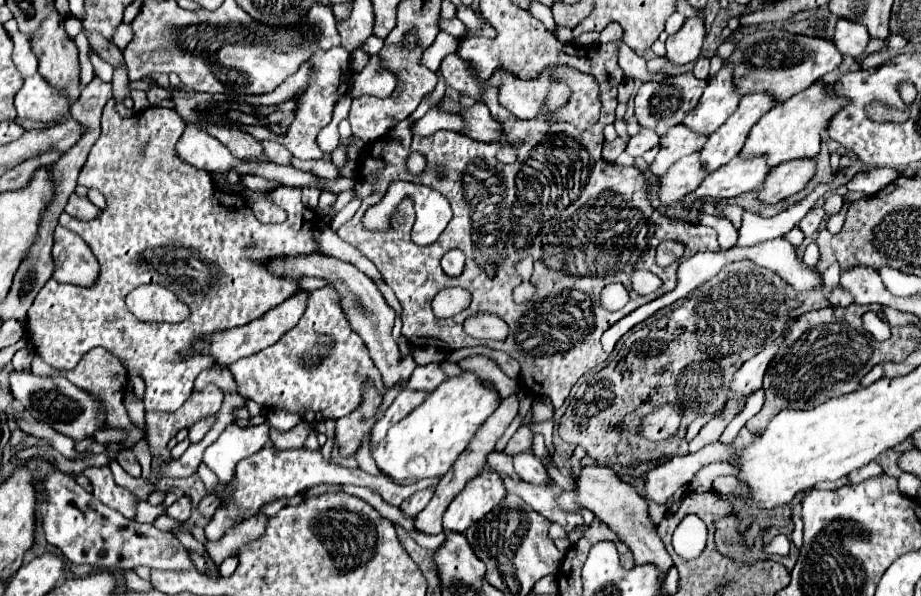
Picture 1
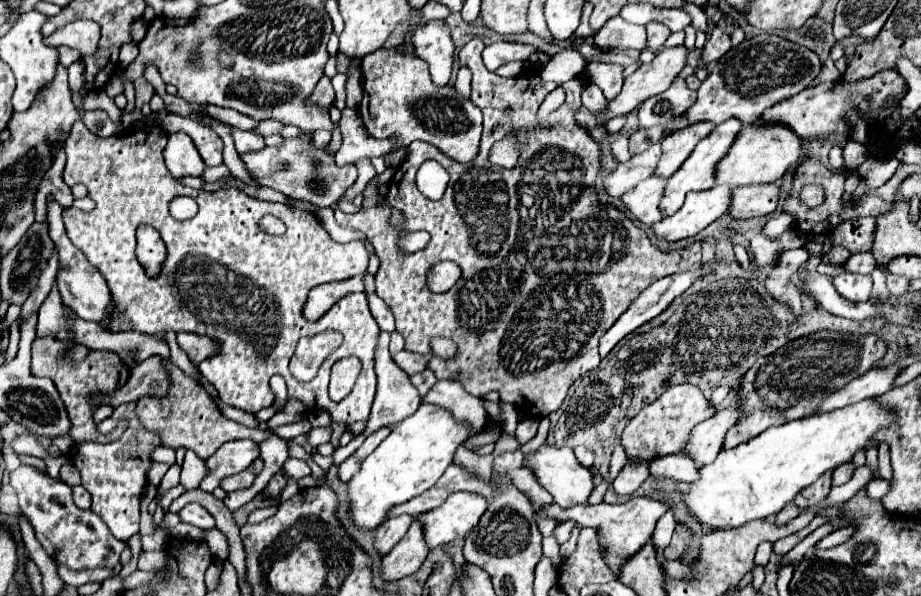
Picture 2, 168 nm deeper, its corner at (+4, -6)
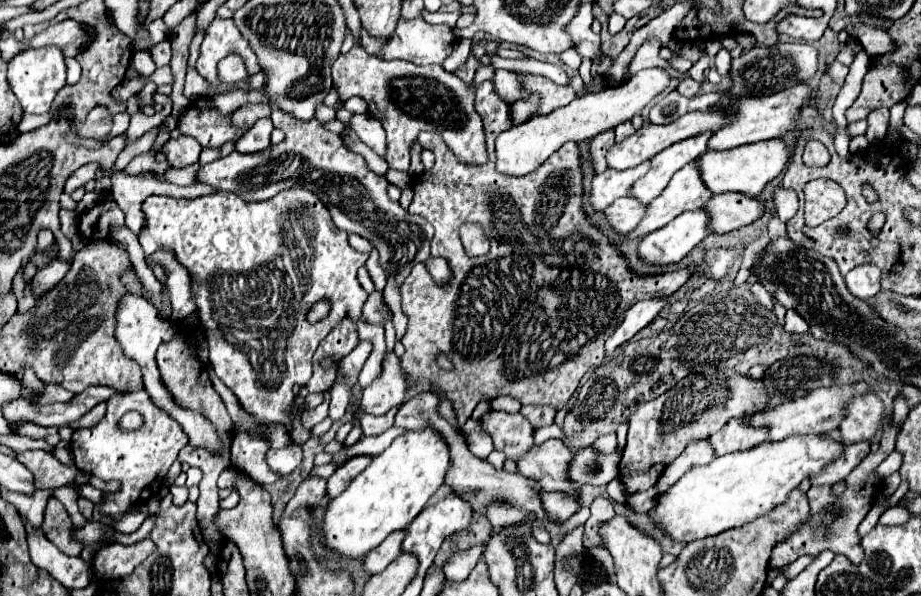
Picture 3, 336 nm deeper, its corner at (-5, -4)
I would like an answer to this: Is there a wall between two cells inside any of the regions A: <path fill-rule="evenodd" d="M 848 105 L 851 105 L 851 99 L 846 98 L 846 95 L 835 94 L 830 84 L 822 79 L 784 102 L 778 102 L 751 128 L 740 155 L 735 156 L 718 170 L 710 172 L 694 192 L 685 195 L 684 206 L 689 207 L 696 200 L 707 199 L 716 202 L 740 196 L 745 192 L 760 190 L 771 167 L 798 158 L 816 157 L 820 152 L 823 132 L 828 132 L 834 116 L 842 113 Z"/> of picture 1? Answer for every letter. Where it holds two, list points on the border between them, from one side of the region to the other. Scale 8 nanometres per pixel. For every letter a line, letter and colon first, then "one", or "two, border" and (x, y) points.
A: two, border (739, 155), (753, 156), (764, 153), (770, 167)

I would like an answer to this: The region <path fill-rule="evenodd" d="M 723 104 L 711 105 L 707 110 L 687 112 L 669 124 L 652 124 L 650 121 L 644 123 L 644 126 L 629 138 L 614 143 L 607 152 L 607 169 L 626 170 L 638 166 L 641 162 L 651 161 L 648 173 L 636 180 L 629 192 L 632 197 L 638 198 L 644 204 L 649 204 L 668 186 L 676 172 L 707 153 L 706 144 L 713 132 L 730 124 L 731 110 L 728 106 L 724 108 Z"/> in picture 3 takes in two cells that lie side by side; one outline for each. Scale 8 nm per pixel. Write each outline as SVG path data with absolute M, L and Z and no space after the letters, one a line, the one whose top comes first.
M724 103L711 105L707 110L690 111L687 114L683 114L675 121L669 122L669 124L652 124L650 121L644 123L644 126L640 130L636 130L632 136L625 138L623 142L614 143L614 146L607 152L607 169L626 170L631 169L644 161L651 161L656 154L680 142L691 138L693 135L700 135L707 131L716 132L720 128L724 128L730 124L732 120L731 110L726 106L722 106Z
M707 131L700 135L693 135L656 154L654 158L651 158L650 170L645 176L634 182L629 195L638 198L644 204L652 202L668 186L676 172L707 153L706 144L712 133L712 131Z

